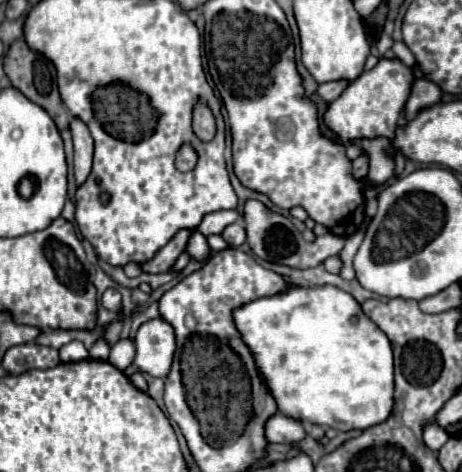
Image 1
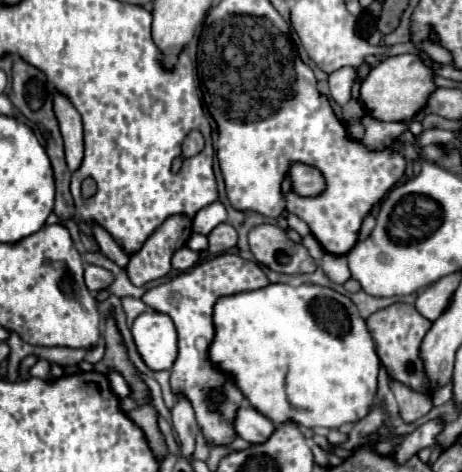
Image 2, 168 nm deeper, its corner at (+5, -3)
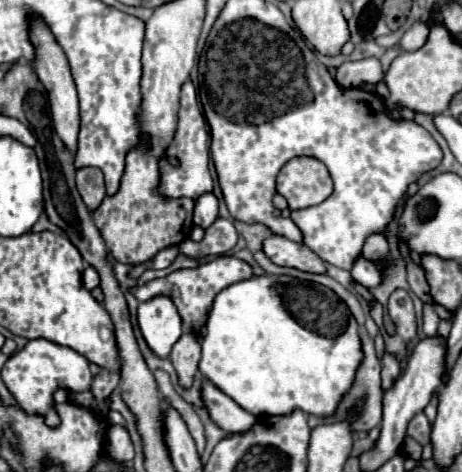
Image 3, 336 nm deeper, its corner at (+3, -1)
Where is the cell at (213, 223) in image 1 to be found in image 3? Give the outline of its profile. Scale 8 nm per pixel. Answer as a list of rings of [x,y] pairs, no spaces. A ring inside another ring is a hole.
[[[203,194],[195,200],[195,216],[193,222],[195,226],[209,228],[215,220],[219,218],[219,202],[213,194]]]

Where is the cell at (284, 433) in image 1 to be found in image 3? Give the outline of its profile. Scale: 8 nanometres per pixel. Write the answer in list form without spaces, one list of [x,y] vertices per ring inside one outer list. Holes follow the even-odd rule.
[[[205,380],[201,396],[203,396],[203,402],[205,402],[209,416],[223,430],[227,430],[231,434],[243,434],[255,426],[257,418],[251,412],[243,410],[233,398],[223,394],[215,384]]]

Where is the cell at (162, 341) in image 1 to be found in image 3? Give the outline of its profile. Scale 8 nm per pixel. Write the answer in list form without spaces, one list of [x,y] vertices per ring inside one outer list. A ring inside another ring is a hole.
[[[157,296],[139,304],[137,322],[147,346],[159,356],[167,358],[175,342],[181,338],[181,316],[167,296]]]

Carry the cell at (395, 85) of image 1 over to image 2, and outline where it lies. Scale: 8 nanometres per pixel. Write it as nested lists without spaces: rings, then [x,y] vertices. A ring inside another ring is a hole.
[[[399,54],[385,58],[369,72],[361,88],[361,100],[373,118],[399,122],[413,118],[413,114],[417,114],[417,110],[429,102],[429,94],[433,94],[433,90],[437,90],[435,70],[417,54]]]

